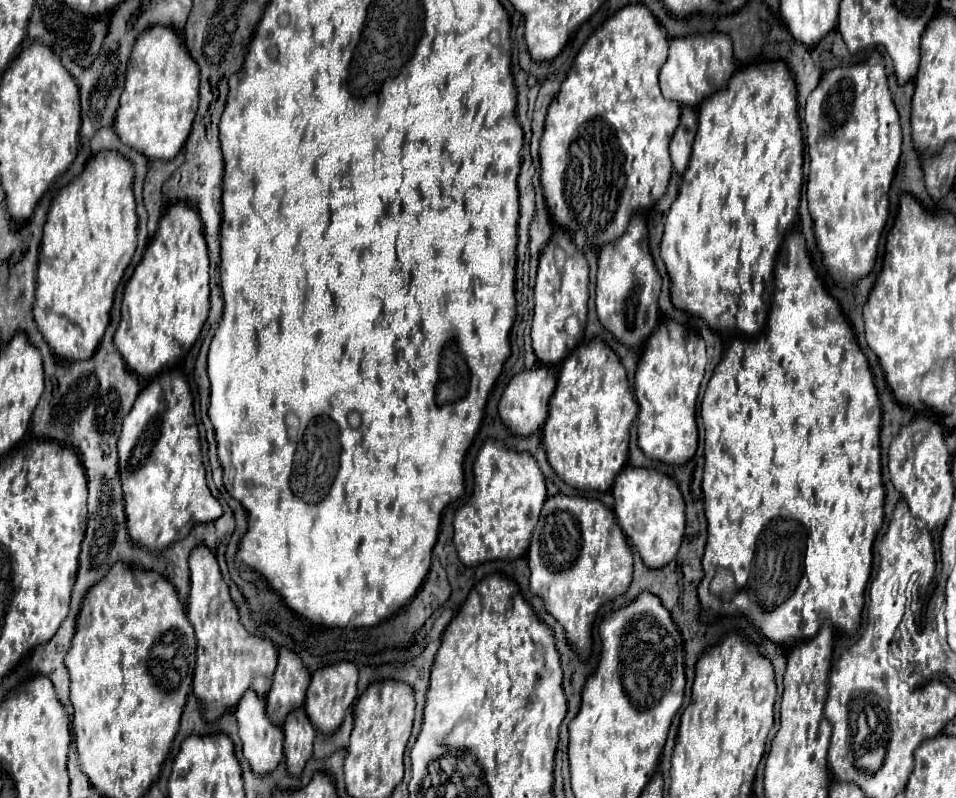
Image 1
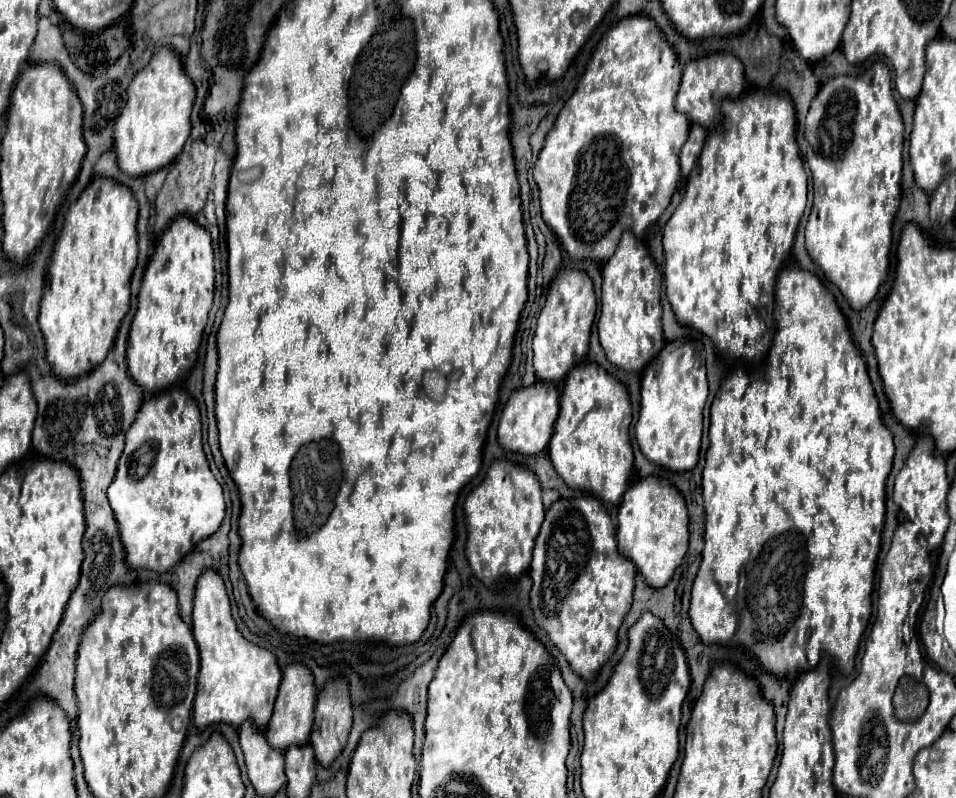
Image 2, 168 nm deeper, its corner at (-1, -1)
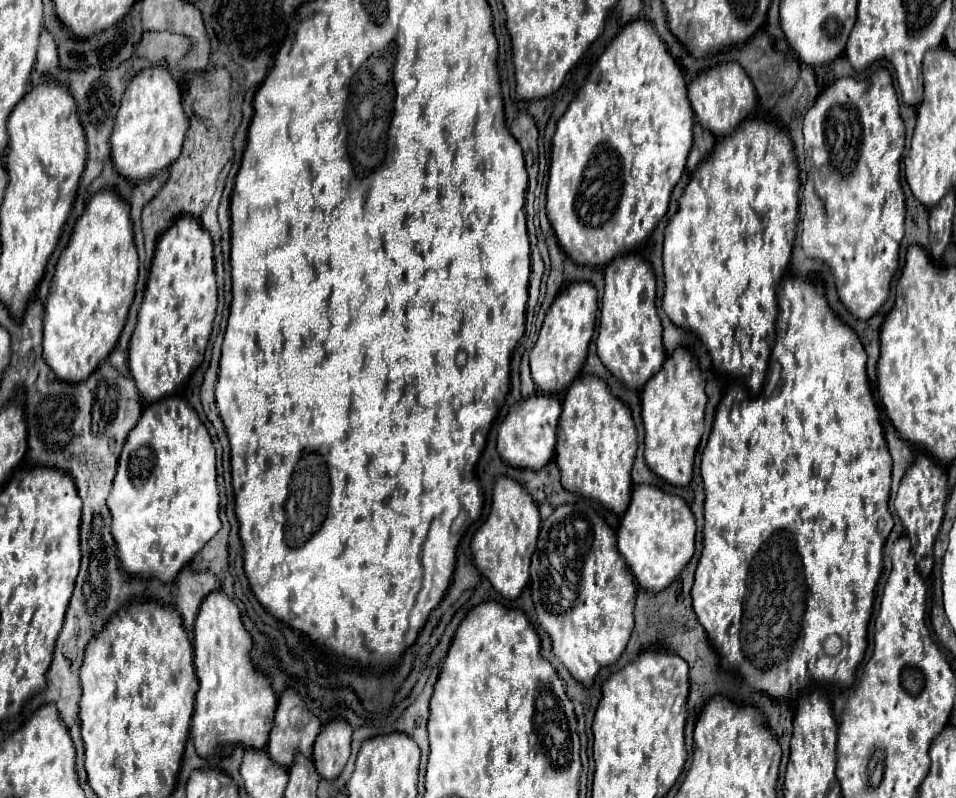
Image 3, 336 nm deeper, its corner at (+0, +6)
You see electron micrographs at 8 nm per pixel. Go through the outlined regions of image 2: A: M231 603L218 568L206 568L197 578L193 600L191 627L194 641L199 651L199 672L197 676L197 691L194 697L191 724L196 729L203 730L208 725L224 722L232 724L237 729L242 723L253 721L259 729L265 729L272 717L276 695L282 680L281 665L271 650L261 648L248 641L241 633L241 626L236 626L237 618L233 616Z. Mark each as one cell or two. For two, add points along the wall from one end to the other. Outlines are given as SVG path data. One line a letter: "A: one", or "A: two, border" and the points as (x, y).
A: one

